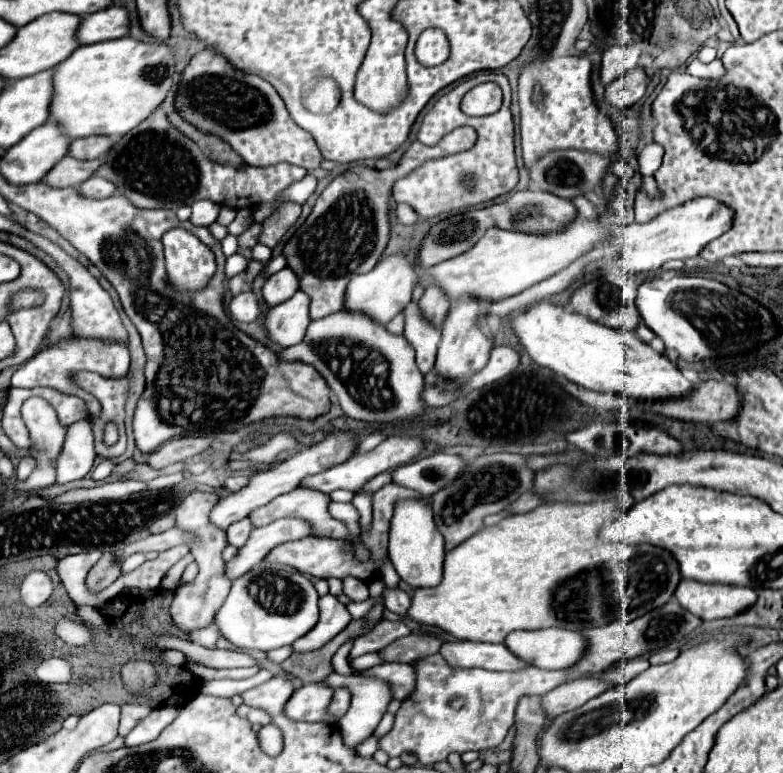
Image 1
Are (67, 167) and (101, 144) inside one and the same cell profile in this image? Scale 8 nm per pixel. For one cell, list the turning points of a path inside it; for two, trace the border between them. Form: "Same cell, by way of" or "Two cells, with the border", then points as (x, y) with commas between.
Two cells, with the border (68, 154), (72, 155), (74, 158), (82, 160), (93, 160), (98, 158), (103, 159)

